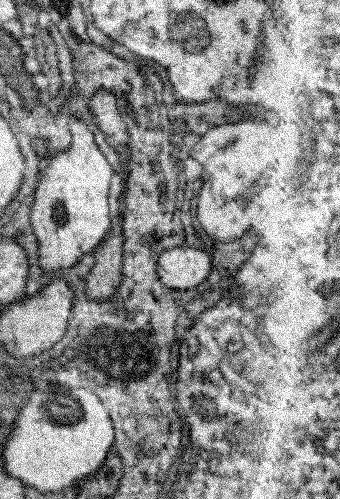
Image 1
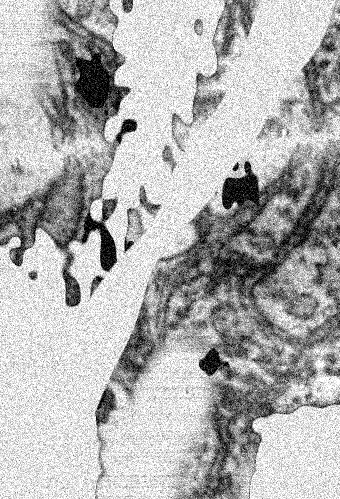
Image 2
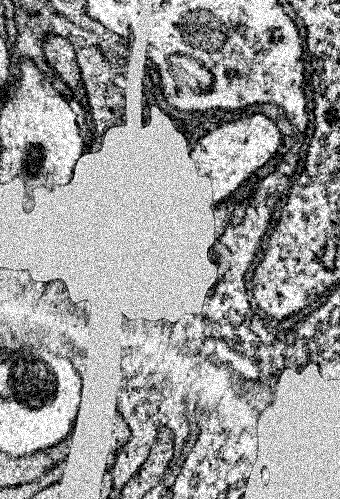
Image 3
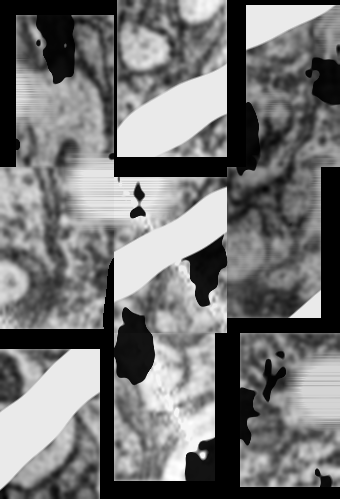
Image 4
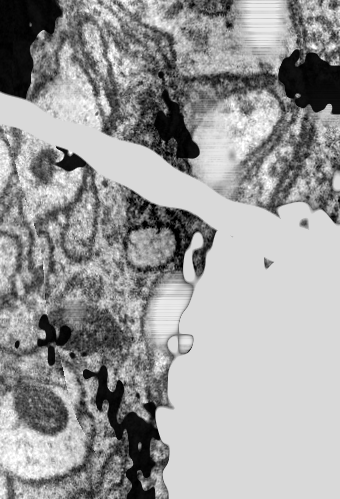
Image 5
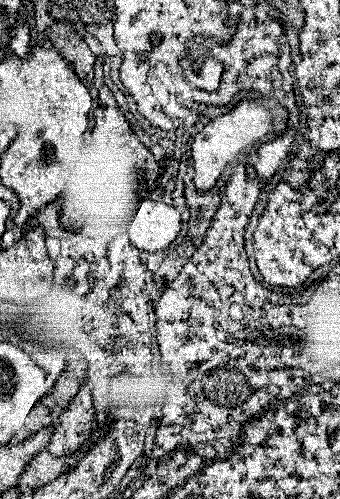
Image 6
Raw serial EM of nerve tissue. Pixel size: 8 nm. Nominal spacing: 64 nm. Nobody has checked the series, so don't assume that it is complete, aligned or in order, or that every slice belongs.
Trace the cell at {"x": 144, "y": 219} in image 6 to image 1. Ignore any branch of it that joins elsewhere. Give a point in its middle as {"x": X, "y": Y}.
{"x": 178, "y": 269}

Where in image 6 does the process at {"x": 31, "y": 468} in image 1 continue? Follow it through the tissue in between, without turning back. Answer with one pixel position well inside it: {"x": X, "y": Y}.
{"x": 2, "y": 389}

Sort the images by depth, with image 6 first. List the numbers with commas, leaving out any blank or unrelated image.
6, 4, 3, 5, 2, 1

